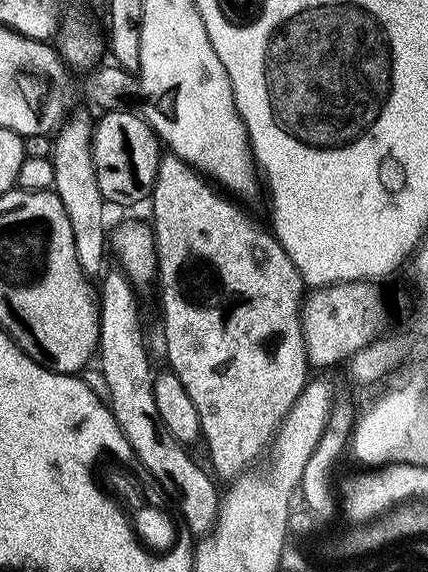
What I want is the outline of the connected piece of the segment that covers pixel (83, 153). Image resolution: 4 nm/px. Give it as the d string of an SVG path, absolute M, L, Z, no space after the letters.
M75 115L67 118L52 139L52 162L55 169L52 190L60 197L64 213L68 213L68 225L72 225L72 237L76 241L76 257L80 261L80 269L88 277L98 277L107 266L106 251L108 255L108 227L106 231L106 219L102 216L104 200L100 185L96 185L96 169L90 152L91 120L86 120L82 115L76 116L75 119L74 117Z

